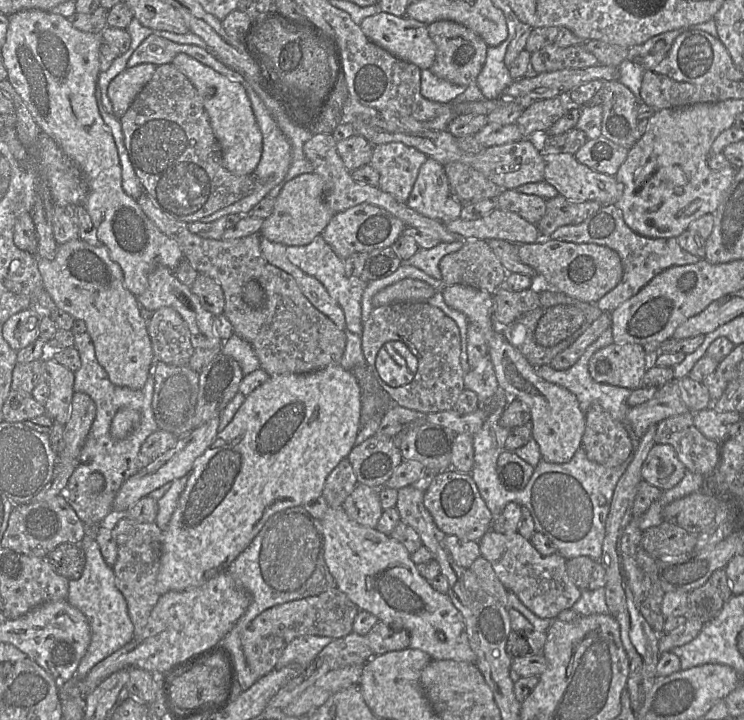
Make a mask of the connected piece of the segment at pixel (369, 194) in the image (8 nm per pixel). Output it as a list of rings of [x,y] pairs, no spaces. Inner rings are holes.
[[[314,134],[304,143],[303,151],[307,160],[312,164],[314,172],[322,177],[324,181],[324,201],[335,213],[347,210],[361,203],[373,204],[400,219],[406,227],[424,228],[433,231],[440,242],[450,243],[460,239],[458,235],[448,231],[442,222],[419,214],[410,208],[407,203],[397,201],[392,195],[384,192],[379,187],[355,181],[337,151],[337,141],[332,134]]]

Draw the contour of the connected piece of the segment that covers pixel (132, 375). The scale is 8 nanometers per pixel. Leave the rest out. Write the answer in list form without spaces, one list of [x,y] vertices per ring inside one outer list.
[[[73,239],[58,245],[54,259],[39,258],[38,268],[44,289],[56,307],[85,322],[96,358],[110,381],[116,386],[141,389],[154,361],[147,321],[137,297],[124,285],[121,267],[110,259],[107,248]]]

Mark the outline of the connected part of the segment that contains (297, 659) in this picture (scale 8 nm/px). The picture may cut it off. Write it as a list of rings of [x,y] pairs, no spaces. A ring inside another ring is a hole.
[[[304,635],[293,639],[279,657],[275,669],[288,665],[307,667],[314,658],[331,643],[331,637]]]

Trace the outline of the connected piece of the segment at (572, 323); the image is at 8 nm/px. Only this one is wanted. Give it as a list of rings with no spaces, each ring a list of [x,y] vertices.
[[[560,304],[545,308],[535,328],[535,341],[543,347],[555,346],[569,338],[584,322],[584,313],[575,306]]]

